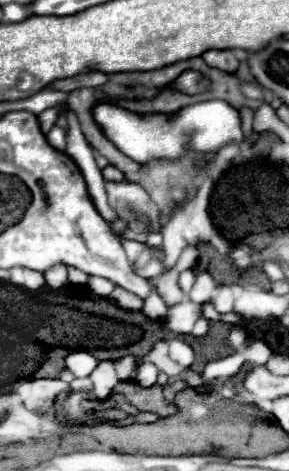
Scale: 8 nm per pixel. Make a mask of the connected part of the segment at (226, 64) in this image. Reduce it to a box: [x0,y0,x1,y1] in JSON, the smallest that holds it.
[202,50,238,72]

